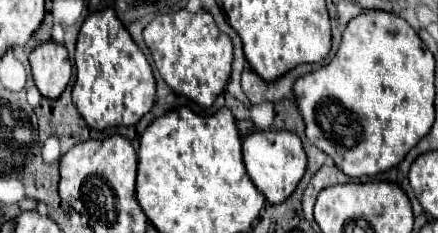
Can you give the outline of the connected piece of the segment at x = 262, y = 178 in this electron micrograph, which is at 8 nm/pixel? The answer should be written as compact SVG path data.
M252 132L242 140L242 152L244 152L244 166L254 182L254 186L266 196L270 204L284 202L298 186L298 182L304 176L306 170L306 154L302 148L302 142L292 132Z

